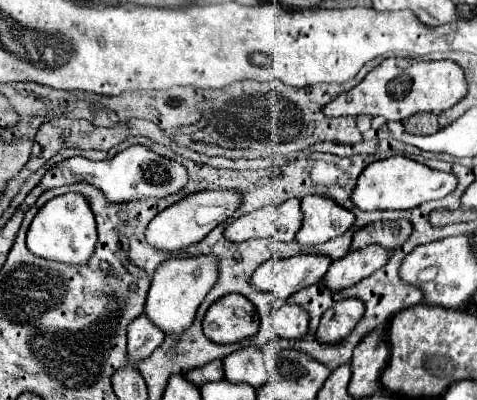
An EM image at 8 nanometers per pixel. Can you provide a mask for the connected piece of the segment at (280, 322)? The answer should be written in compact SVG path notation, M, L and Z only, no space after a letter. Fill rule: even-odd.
M279 304L271 314L271 326L279 338L297 340L309 330L309 316L297 304Z

